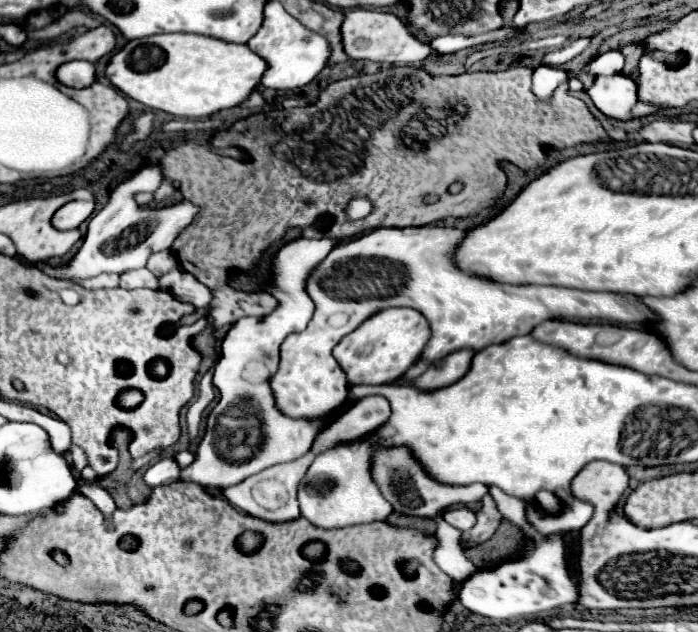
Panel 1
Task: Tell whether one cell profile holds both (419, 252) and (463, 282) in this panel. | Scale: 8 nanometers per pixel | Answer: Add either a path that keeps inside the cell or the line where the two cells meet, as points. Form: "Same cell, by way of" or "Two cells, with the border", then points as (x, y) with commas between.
Same cell, by way of (439, 272)

